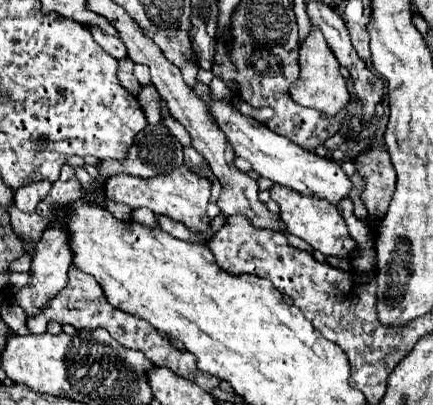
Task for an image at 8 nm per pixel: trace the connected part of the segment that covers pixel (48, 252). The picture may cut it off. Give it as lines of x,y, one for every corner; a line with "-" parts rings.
54,222
52,226
46,228
40,242
36,244
36,252
34,252
32,268
30,268
30,282
24,288
20,288
20,292
16,294
18,304
26,310
28,316
34,316
34,314
42,312
46,302
50,302
50,298
56,298
56,294
68,284
70,264
72,264
72,250
68,246
66,230
64,230
62,224

